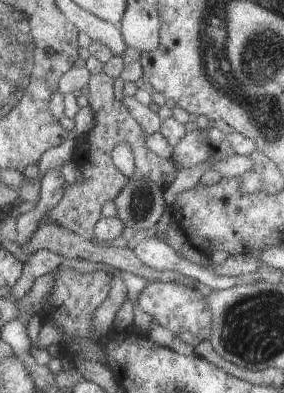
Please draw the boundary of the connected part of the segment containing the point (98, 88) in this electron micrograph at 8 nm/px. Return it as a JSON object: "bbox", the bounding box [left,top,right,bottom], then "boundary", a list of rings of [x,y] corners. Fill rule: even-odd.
{"bbox":[47,73,179,240],"boundary":[[[93,73],[87,85],[89,106],[94,110],[95,126],[90,133],[82,139],[75,148],[72,161],[77,165],[85,176],[84,181],[66,188],[64,197],[53,207],[47,220],[56,223],[58,226],[80,235],[84,239],[91,240],[95,237],[95,227],[102,217],[101,211],[104,203],[112,202],[120,193],[120,190],[130,181],[140,178],[148,178],[166,189],[175,179],[179,169],[173,158],[163,158],[156,155],[145,146],[145,131],[128,108],[114,97],[115,78],[107,73]],[[126,142],[132,148],[135,155],[135,174],[127,179],[118,167],[112,162],[112,149],[119,143]]]}

